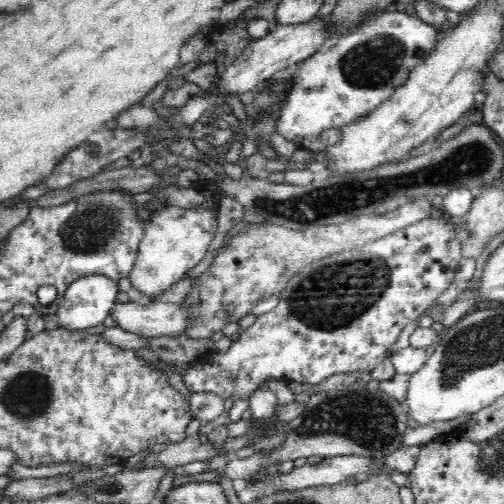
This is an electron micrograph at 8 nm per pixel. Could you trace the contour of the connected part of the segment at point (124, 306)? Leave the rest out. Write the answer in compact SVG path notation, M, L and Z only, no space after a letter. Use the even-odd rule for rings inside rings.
M132 301L116 302L110 309L109 315L122 330L148 337L176 336L184 333L185 328L191 323L191 316L189 316L187 308L174 302L151 302L147 306Z

